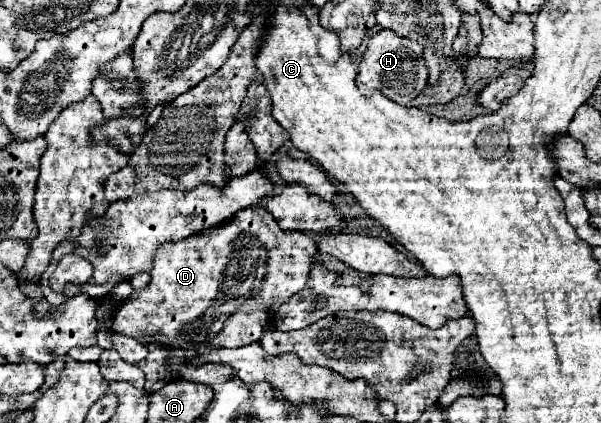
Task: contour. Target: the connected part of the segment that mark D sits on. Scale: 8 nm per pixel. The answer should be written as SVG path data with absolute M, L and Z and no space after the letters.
M252 205L250 209L240 209L230 221L214 229L160 245L154 255L150 283L144 289L132 291L132 295L118 307L112 331L130 335L142 343L160 341L196 353L248 345L262 337L266 323L270 323L280 305L308 283L308 273L314 265L316 253L318 249L312 235L280 229L264 207Z

